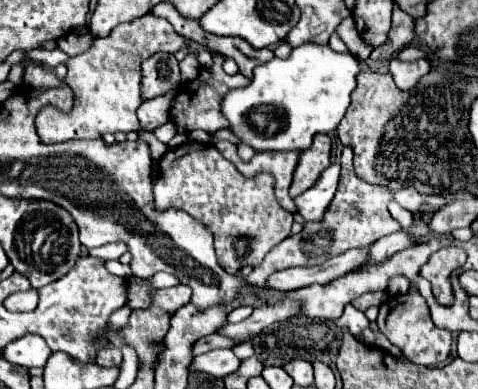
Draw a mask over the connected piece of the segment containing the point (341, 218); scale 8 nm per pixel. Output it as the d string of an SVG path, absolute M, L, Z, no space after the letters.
M351 146L343 148L341 154L341 180L335 198L331 200L331 206L327 208L327 214L323 216L323 222L305 222L303 230L299 234L291 234L285 238L279 246L275 246L261 266L257 266L245 280L255 286L265 286L265 280L269 274L277 270L285 270L291 266L317 266L323 264L329 256L343 254L351 248L363 248L373 244L375 240L393 234L401 230L401 224L393 220L389 214L389 202L393 198L393 192L389 192L383 186L371 186L369 182L363 182L353 172L353 152Z

